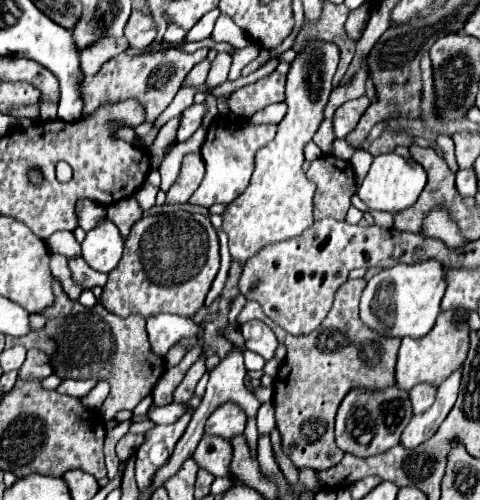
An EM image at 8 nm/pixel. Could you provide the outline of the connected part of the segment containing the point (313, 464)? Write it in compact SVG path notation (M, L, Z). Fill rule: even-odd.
M346 280L336 290L332 308L324 318L324 322L320 324L320 328L306 336L292 336L272 320L264 320L264 312L256 302L248 302L238 316L238 324L250 320L262 320L272 328L278 342L286 346L286 358L274 378L274 408L276 408L276 428L282 438L282 450L296 466L310 466L314 470L328 470L336 466L342 460L344 452L334 442L334 416L336 416L336 408L340 406L340 400L344 400L344 394L350 392L352 388L388 388L394 384L394 364L396 364L400 338L378 336L360 322L358 300L364 286L366 280Z

